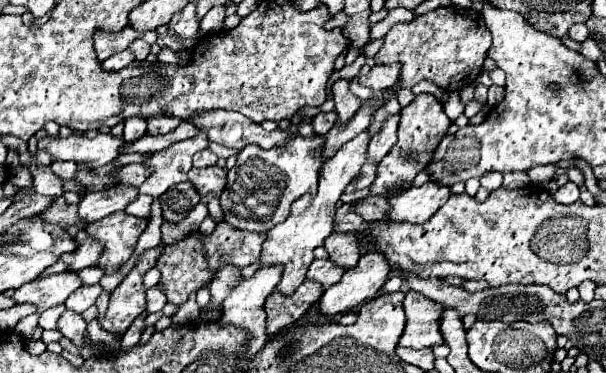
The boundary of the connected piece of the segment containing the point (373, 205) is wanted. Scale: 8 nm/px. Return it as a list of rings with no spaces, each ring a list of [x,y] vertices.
[[[367,196],[353,202],[355,212],[363,220],[385,220],[385,206],[387,206],[387,198],[383,196]]]

